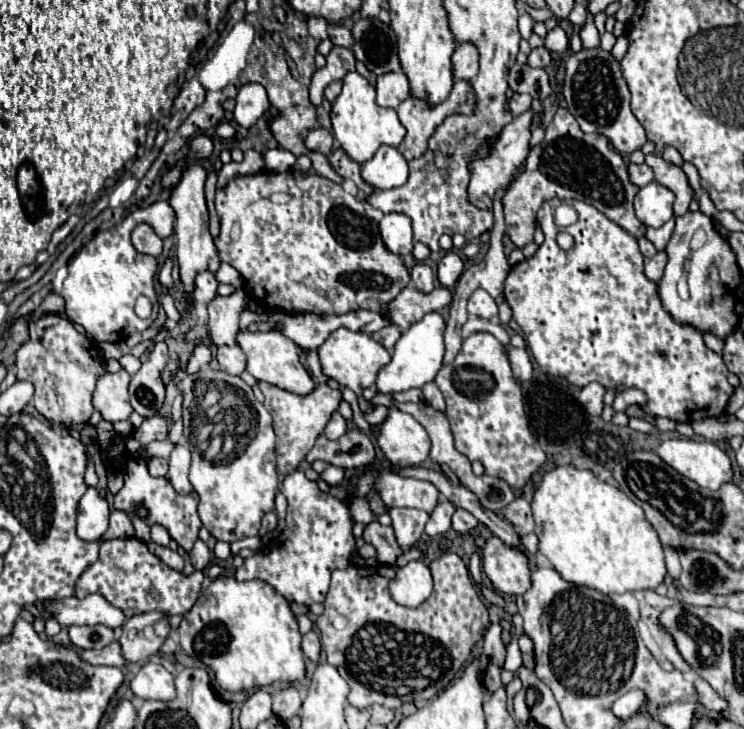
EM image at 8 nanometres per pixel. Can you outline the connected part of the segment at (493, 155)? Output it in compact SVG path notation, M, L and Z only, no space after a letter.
M532 110L516 116L498 136L496 146L490 148L488 158L484 160L476 160L470 164L472 170L472 178L470 178L470 186L468 186L468 194L470 194L470 202L478 208L492 208L492 196L500 186L510 184L516 178L518 166L526 160L528 152L530 152L530 120L532 120Z

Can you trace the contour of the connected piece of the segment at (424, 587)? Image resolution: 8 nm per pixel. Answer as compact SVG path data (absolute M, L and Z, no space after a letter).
M422 560L396 568L396 578L390 582L390 594L402 606L420 606L432 594L430 568Z

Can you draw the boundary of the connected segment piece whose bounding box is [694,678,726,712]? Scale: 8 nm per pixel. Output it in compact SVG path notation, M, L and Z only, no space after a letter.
M696 678L694 686L696 686L698 698L706 706L706 710L710 710L710 712L722 712L722 710L726 710L726 700L720 694L714 694L714 690L710 690L708 682L702 682L700 678Z

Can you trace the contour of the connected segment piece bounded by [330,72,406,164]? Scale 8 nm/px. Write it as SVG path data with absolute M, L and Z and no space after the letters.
M358 72L346 74L342 78L342 82L344 82L344 88L342 88L340 96L332 102L330 116L332 116L334 138L340 144L340 148L348 154L348 158L362 164L362 162L370 160L382 144L396 148L402 142L402 138L406 136L406 128L400 124L396 110L380 108L376 104L374 86L370 86Z

